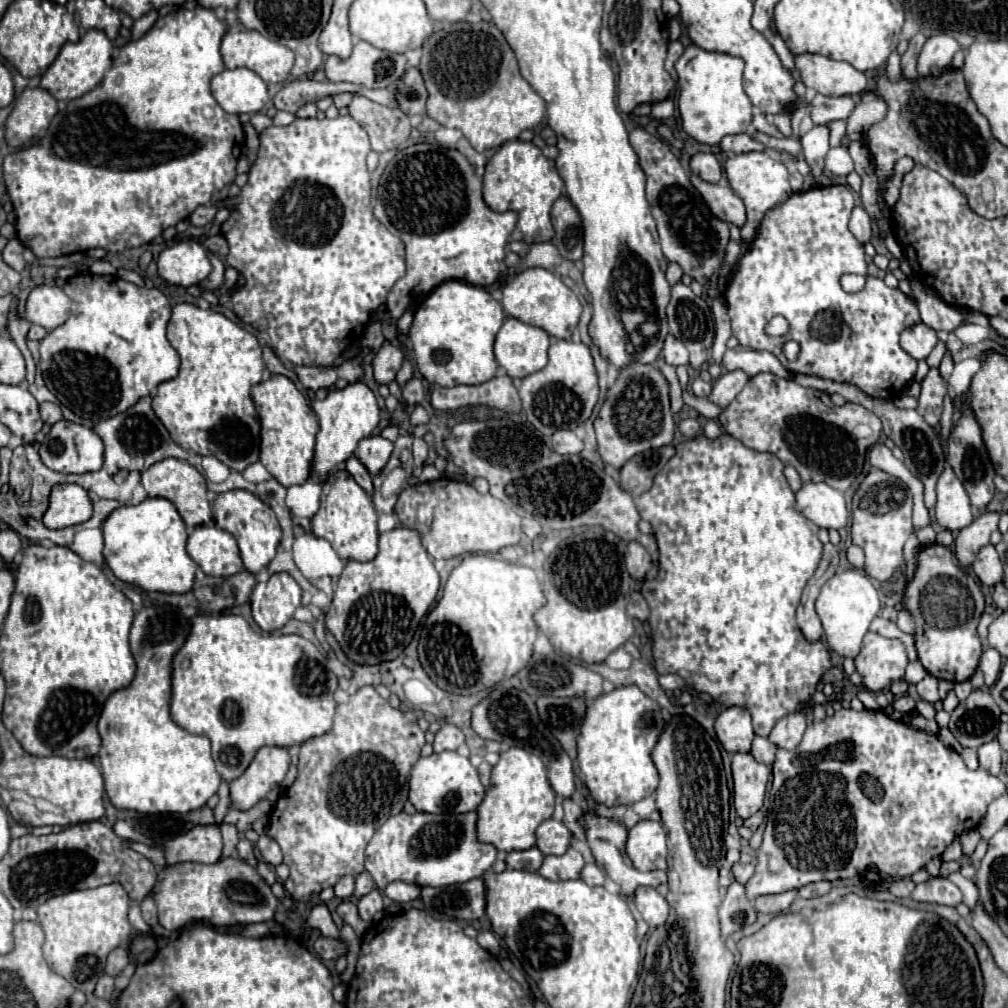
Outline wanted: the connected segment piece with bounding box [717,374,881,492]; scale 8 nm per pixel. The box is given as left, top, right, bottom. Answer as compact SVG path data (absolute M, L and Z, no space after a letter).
M757 374L749 378L739 396L723 408L719 424L727 434L757 452L771 452L783 464L795 466L803 482L825 482L835 490L847 490L859 476L865 452L879 440L881 420L859 404L835 406L825 392L803 388L791 378Z

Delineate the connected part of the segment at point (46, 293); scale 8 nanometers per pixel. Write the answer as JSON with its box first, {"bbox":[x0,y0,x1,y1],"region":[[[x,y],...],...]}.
{"bbox":[25,284,71,332],"region":[[[41,284],[35,286],[27,298],[25,318],[31,324],[39,324],[51,332],[57,326],[65,324],[69,310],[71,310],[71,300],[61,288]]]}

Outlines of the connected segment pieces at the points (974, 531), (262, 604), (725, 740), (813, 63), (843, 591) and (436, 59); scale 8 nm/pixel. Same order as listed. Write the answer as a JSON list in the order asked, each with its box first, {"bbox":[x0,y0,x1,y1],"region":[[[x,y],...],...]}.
[{"bbox":[955,512,999,568],"region":[[[983,512],[977,520],[973,520],[967,528],[963,528],[955,538],[955,556],[963,568],[969,568],[977,556],[977,552],[989,544],[989,536],[997,530],[999,514]]]},{"bbox":[253,572,301,632],"region":[[[285,572],[273,574],[265,584],[255,586],[253,590],[253,618],[265,632],[283,628],[299,604],[301,588]]]},{"bbox":[715,706,755,752],"region":[[[739,706],[723,710],[715,720],[715,734],[727,752],[749,752],[755,736],[751,714]]]},{"bbox":[795,54,867,96],"region":[[[819,54],[795,56],[795,66],[807,88],[825,96],[855,96],[867,92],[867,78],[847,62]]]},{"bbox":[815,568,881,658],"region":[[[855,568],[839,570],[831,580],[827,580],[815,602],[815,610],[823,622],[823,630],[825,630],[829,648],[841,656],[851,656],[851,658],[859,654],[861,640],[867,634],[869,624],[877,616],[879,608],[881,608],[879,594],[875,586],[871,584],[869,576]]]},{"bbox":[419,22,545,152],"region":[[[455,22],[441,24],[423,44],[423,56],[419,62],[419,72],[427,84],[427,116],[443,126],[457,128],[471,142],[477,152],[487,148],[497,148],[507,140],[515,140],[523,130],[535,128],[545,114],[545,100],[521,78],[519,66],[513,50],[509,48],[505,36],[493,22]]]}]

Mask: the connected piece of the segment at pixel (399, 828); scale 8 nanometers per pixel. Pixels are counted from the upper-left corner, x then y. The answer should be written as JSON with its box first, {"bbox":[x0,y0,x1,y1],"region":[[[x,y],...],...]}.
{"bbox":[365,812,497,890],"region":[[[401,812],[389,816],[375,832],[365,850],[365,870],[373,876],[379,890],[389,882],[403,880],[419,886],[451,886],[483,876],[495,862],[497,850],[491,844],[481,844],[475,834],[477,814],[425,814],[413,816]]]}

